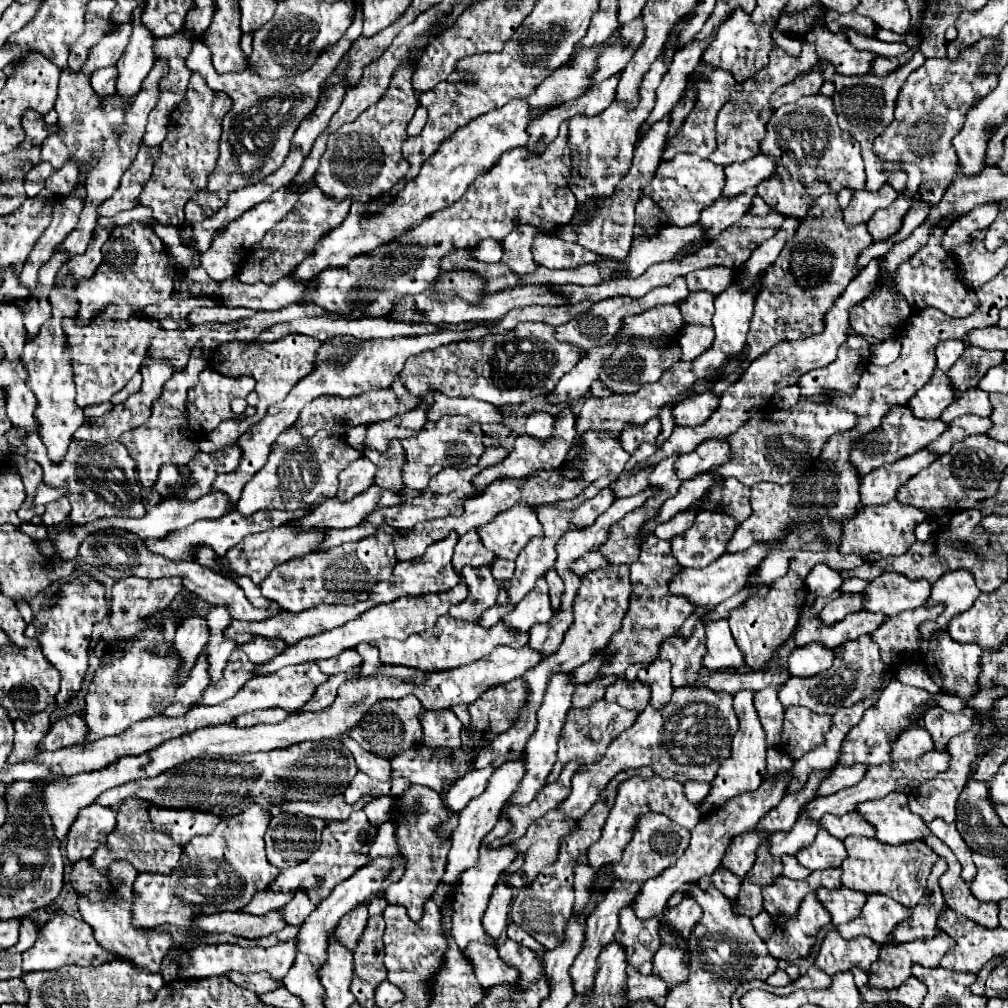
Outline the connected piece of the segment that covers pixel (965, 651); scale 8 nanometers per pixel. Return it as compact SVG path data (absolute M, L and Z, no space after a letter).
M936 635L930 641L930 655L926 655L926 671L930 673L932 681L940 687L940 691L948 695L960 697L964 703L980 691L980 657L982 649L974 647L974 643L954 643L950 635Z

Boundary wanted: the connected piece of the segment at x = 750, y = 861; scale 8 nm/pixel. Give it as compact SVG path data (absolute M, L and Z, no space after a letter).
M750 831L750 833L734 839L734 843L730 845L730 855L726 855L726 859L722 859L722 869L744 879L744 875L754 865L754 855L756 855L756 847L758 847L760 839L762 839L762 835L758 835L756 831Z

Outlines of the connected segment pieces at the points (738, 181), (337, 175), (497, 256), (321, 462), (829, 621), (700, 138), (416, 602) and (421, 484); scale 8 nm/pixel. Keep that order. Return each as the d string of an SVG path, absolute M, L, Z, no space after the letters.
M756 155L746 163L732 163L726 167L726 185L722 195L740 195L748 187L756 187L760 181L772 177L776 161L766 155Z
M400 63L392 73L386 95L374 107L368 107L354 123L346 123L328 137L328 147L314 175L316 187L326 197L366 203L388 191L406 175L408 163L402 159L402 143L408 139L406 127L418 107L418 99L410 87L412 71L414 67L410 63Z
M494 239L480 241L474 251L476 251L474 255L478 255L478 261L484 263L498 263L502 258L502 247Z
M286 429L282 435L278 435L266 467L262 467L262 471L258 471L258 475L254 475L254 479L244 487L242 497L236 503L236 511L242 517L248 517L266 509L306 509L320 497L332 499L338 491L338 473L356 459L358 455L354 455L354 451L350 451L350 447L346 447L338 435L318 431L314 437L302 439L302 435L298 435L294 429Z
M838 595L834 601L826 603L826 607L818 613L818 617L822 619L824 625L834 625L838 621L842 621L848 613L856 613L862 611L862 595Z
M702 65L702 71L706 71L706 81L702 83L702 87L698 91L694 111L688 115L688 119L682 125L682 129L678 131L678 135L666 145L664 155L662 155L666 161L674 159L674 155L678 155L678 153L694 153L694 155L700 155L700 157L710 157L710 153L716 149L714 119L716 119L718 111L722 109L722 105L726 103L726 97L734 89L736 81L734 81L732 73L728 73L728 71L714 71L712 67L706 67L706 65Z
M460 581L454 589L446 591L446 593L438 593L438 595L422 595L418 599L396 599L394 603L384 603L382 607L374 607L370 611L366 611L362 617L346 623L346 627L338 627L334 631L326 631L322 635L314 635L314 637L306 637L296 645L286 647L280 655L276 655L272 661L264 663L258 667L258 675L268 675L278 671L280 667L286 665L298 665L298 663L308 663L308 661L320 661L320 659L330 659L334 655L340 655L344 649L354 649L358 643L366 643L366 641L376 641L382 637L392 637L392 639L408 639L412 633L422 633L430 627L434 627L436 619L446 615L448 609L452 605L462 603L468 597L468 587L464 581Z
M442 417L438 423L426 423L418 435L412 435L410 439L402 439L402 447L406 449L406 467L402 473L404 485L408 489L414 489L422 493L428 485L428 481L442 471L444 467L470 467L476 465L480 455L484 453L482 445L482 429L478 423L464 419L464 417Z

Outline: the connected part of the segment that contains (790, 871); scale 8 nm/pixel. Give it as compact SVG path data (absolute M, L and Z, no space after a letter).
M784 855L782 857L782 863L784 863L784 877L790 877L790 879L806 879L810 875L810 871L806 871L806 867L802 867L798 863L796 857L792 855Z

